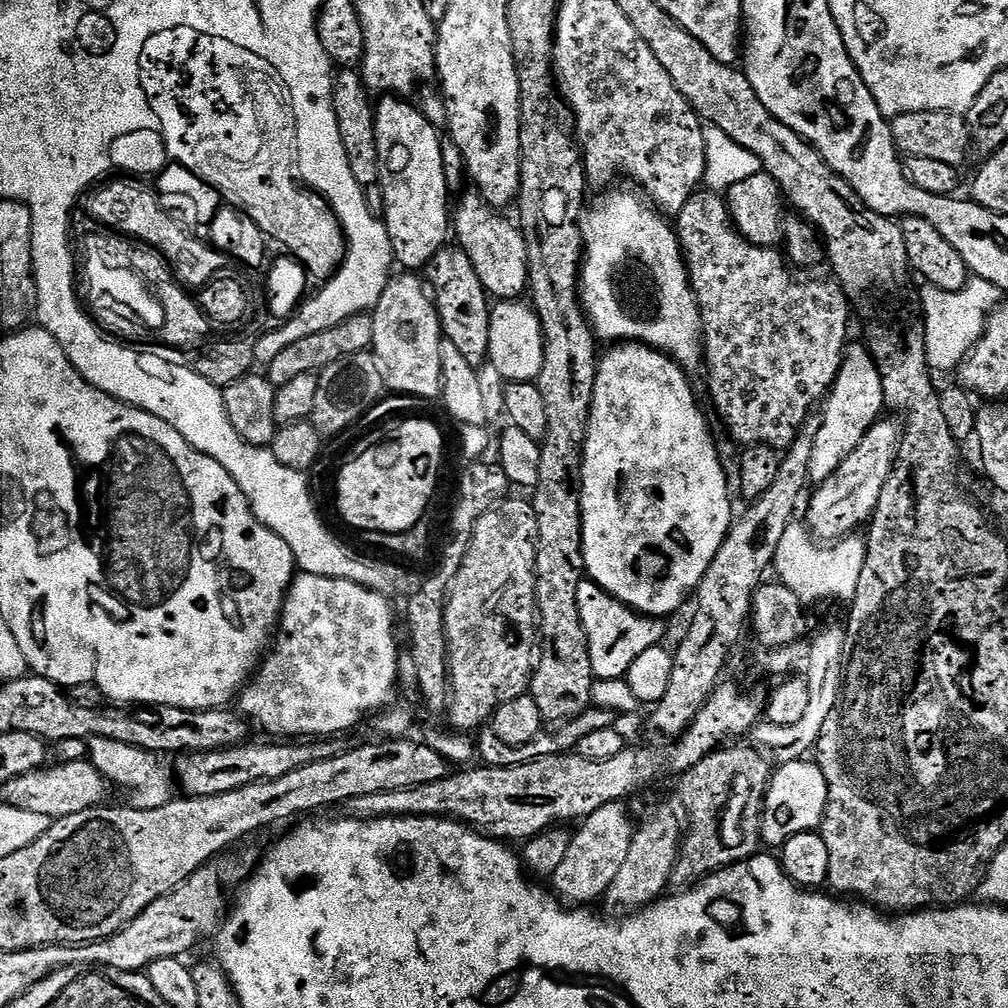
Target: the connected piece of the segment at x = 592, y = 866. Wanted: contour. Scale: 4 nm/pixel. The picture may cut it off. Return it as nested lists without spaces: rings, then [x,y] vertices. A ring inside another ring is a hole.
[[[623,803],[607,804],[602,806],[602,810],[594,810],[594,814],[584,817],[579,821],[578,827],[572,832],[570,850],[566,850],[566,858],[562,858],[562,866],[550,878],[550,888],[561,901],[567,902],[572,906],[588,906],[605,895],[608,887],[618,878],[618,869],[622,867],[622,862],[626,862],[626,854],[630,850],[634,823],[628,817],[628,812],[624,809]]]

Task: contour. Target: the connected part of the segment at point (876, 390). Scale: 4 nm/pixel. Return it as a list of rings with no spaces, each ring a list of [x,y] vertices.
[[[852,342],[845,347],[844,361],[836,379],[834,391],[827,397],[827,404],[828,412],[826,411],[824,416],[824,430],[812,455],[812,467],[810,469],[811,479],[816,482],[830,478],[838,470],[838,466],[842,465],[843,460],[862,442],[863,436],[867,434],[873,424],[881,419],[882,414],[880,412],[885,411],[882,378],[872,360],[872,353],[868,351],[863,343],[855,344],[855,342]]]

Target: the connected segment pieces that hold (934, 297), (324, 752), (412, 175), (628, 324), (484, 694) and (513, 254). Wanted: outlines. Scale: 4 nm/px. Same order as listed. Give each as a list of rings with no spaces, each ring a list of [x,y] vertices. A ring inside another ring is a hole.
[[[979,278],[969,279],[968,287],[961,292],[947,292],[941,288],[925,287],[922,315],[926,326],[926,350],[928,366],[959,369],[973,346],[980,343],[980,336],[988,325],[988,317],[1000,307],[1002,293],[990,282]]]
[[[245,742],[231,748],[214,749],[212,752],[184,754],[174,764],[174,776],[188,796],[214,796],[238,790],[242,786],[257,784],[263,780],[283,778],[302,766],[310,766],[315,760],[326,760],[342,751],[336,742]]]
[[[384,98],[375,105],[376,109],[376,141],[378,142],[378,158],[380,159],[380,189],[384,195],[383,222],[388,228],[388,237],[392,254],[397,265],[404,270],[424,270],[445,247],[450,236],[450,204],[448,208],[448,191],[445,171],[442,166],[441,133],[404,98]]]
[[[612,192],[593,212],[591,209],[586,216],[584,251],[586,255],[582,261],[582,303],[593,332],[601,341],[649,344],[659,352],[671,356],[685,370],[701,367],[704,358],[704,329],[700,326],[700,307],[696,305],[696,296],[692,293],[692,284],[688,280],[688,265],[685,264],[684,253],[680,250],[680,240],[676,237],[675,227],[643,195],[635,196],[632,192]]]
[[[509,498],[500,501],[491,508],[478,522],[472,525],[472,537],[468,543],[466,554],[462,558],[462,566],[458,570],[455,582],[448,589],[448,600],[444,604],[444,637],[448,639],[448,678],[450,681],[450,699],[446,707],[446,717],[453,724],[457,733],[472,734],[480,723],[487,721],[496,713],[496,707],[519,696],[529,695],[532,687],[532,674],[538,659],[538,613],[536,611],[536,539],[538,538],[538,518],[527,499]]]
[[[465,191],[459,197],[460,205],[454,208],[454,240],[470,258],[478,282],[487,290],[489,297],[497,301],[520,300],[529,291],[528,251],[524,234],[515,223],[512,224],[492,205],[484,201],[479,191]],[[465,195],[465,196],[464,196]],[[464,196],[464,197],[463,197]],[[497,296],[497,297],[496,297]]]

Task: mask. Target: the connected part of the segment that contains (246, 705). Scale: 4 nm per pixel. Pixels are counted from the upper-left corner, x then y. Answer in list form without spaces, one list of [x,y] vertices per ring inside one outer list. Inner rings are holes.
[[[300,572],[293,576],[292,585],[288,588],[288,596],[284,600],[284,608],[280,612],[278,631],[274,636],[274,643],[264,658],[260,667],[256,669],[251,680],[244,685],[238,696],[238,712],[253,725],[265,728],[272,738],[332,738],[335,732],[344,732],[352,728],[367,712],[379,713],[393,703],[392,695],[398,692],[399,660],[402,657],[400,644],[396,641],[396,616],[392,613],[392,604],[383,592],[375,592],[373,588],[362,586],[358,582],[350,582],[342,578],[326,578],[322,574]]]

